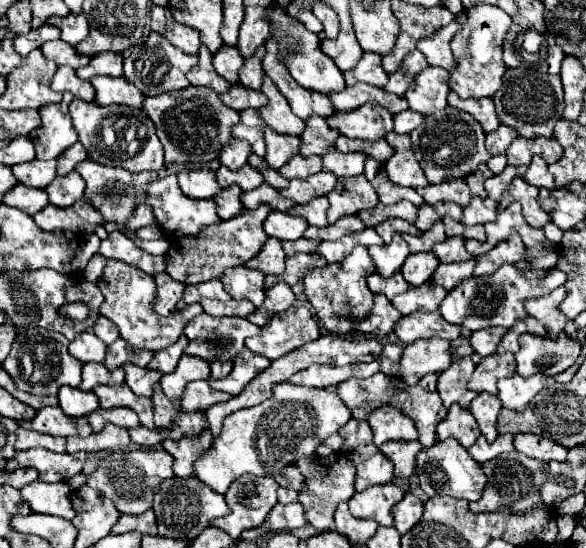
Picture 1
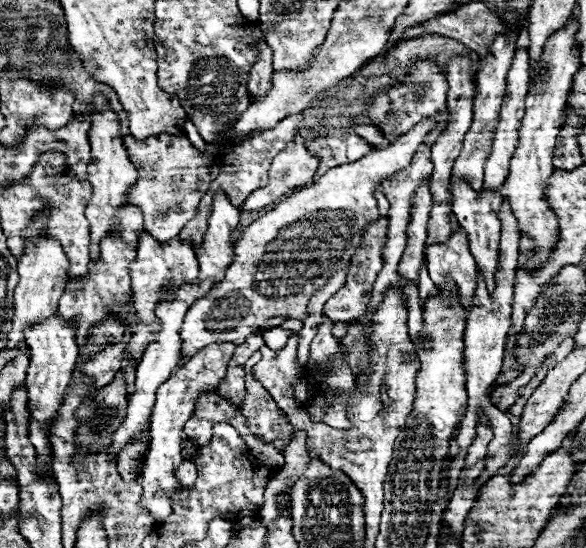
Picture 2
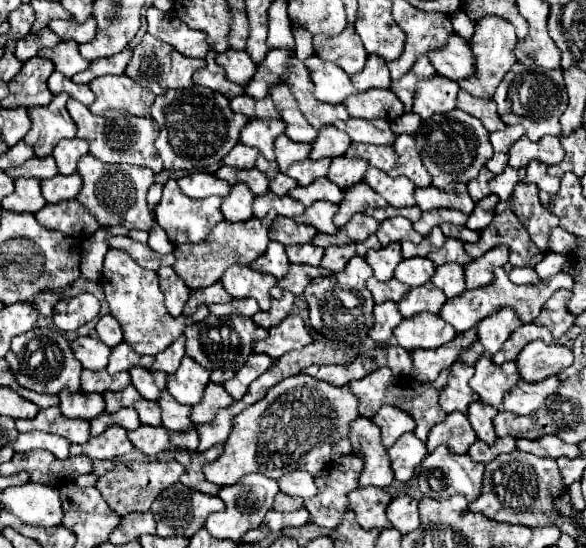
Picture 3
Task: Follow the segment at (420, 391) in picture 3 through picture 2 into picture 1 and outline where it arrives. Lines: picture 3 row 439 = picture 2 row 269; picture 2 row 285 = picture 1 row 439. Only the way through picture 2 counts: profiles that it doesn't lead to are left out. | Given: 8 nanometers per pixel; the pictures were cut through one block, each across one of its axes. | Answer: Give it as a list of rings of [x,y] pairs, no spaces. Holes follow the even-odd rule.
[[[378,372],[376,376],[370,376],[366,380],[346,380],[338,386],[338,396],[344,400],[344,404],[350,408],[352,416],[358,418],[358,420],[366,420],[368,414],[374,410],[374,408],[380,408],[384,404],[390,404],[390,406],[396,406],[400,408],[406,416],[410,416],[416,424],[416,430],[418,430],[418,440],[424,448],[432,446],[436,442],[436,426],[444,420],[446,416],[446,408],[442,406],[442,400],[438,396],[438,390],[436,390],[436,382],[438,382],[438,374],[428,374],[424,376],[416,386],[406,386],[402,380],[398,378],[392,378],[384,372]]]

